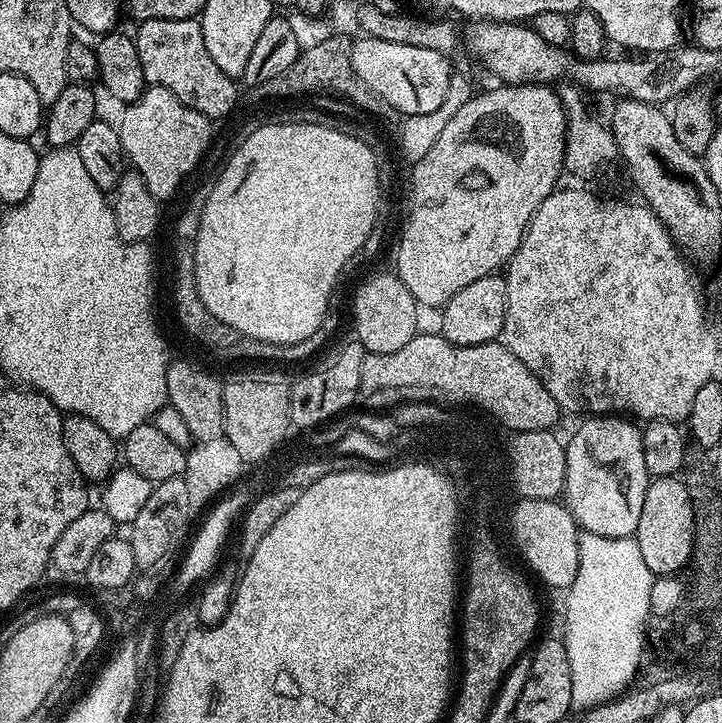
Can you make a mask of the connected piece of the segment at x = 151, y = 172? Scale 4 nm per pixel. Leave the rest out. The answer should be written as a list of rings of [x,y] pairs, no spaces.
[[[151,86],[123,111],[118,127],[127,163],[146,182],[146,190],[155,200],[167,202],[203,158],[212,140],[213,121],[178,102],[170,90]]]

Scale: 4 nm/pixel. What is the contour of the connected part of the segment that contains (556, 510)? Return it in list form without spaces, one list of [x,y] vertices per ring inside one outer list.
[[[521,499],[512,512],[512,536],[524,560],[552,588],[566,590],[578,574],[581,529],[563,503],[556,500]]]

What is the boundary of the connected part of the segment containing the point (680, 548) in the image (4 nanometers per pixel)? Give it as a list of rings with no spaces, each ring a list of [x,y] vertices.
[[[657,476],[649,483],[634,538],[653,577],[674,576],[689,567],[694,546],[694,510],[683,479]]]

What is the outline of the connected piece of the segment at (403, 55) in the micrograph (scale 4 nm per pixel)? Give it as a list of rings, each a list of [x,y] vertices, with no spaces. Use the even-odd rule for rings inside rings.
[[[365,34],[360,38],[356,41],[353,39],[350,44],[352,69],[364,87],[380,99],[381,105],[394,106],[396,113],[404,118],[430,114],[430,110],[438,110],[438,106],[442,106],[454,75],[447,55],[438,50],[386,42]]]

